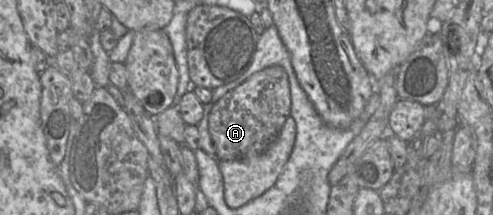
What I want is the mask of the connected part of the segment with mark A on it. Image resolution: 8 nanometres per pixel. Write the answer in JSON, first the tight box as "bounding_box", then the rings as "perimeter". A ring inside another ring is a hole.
{"bounding_box":[208,66,290,161],"perimeter":[[[269,66],[254,73],[221,97],[210,111],[208,127],[215,147],[215,158],[230,161],[263,153],[290,116],[290,107],[288,76],[281,66]]]}

